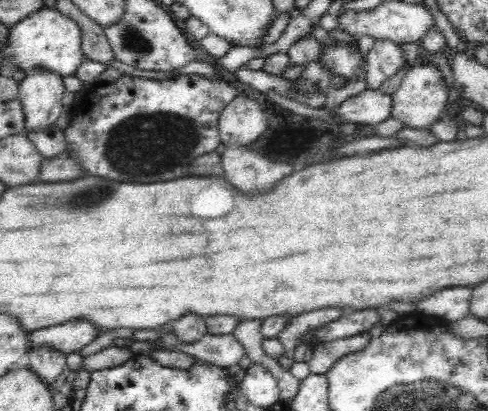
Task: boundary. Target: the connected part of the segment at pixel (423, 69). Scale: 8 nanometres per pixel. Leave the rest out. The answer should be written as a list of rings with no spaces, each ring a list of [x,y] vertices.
[[[422,63],[410,66],[401,85],[390,97],[392,97],[391,116],[400,121],[404,128],[430,129],[446,112],[448,91],[438,68],[434,69],[431,65]]]

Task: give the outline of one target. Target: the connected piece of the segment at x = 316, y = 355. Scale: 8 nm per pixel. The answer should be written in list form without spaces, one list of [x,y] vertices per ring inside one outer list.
[[[364,332],[354,336],[336,339],[321,347],[316,347],[313,350],[312,358],[308,362],[311,373],[324,374],[342,356],[363,349],[371,341],[371,338],[368,332]]]

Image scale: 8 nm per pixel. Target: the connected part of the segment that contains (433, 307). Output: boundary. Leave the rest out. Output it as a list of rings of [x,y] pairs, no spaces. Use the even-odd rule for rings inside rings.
[[[443,288],[417,302],[417,311],[454,322],[468,316],[472,288]]]

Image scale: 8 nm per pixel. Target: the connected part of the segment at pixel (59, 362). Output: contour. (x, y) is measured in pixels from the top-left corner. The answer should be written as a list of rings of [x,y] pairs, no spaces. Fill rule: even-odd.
[[[36,347],[26,354],[24,363],[28,364],[28,369],[38,375],[38,380],[52,388],[57,376],[66,367],[66,355],[48,349],[48,347]]]

